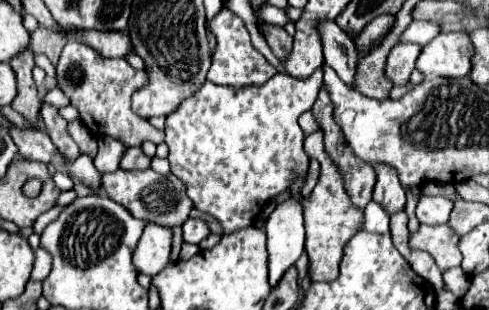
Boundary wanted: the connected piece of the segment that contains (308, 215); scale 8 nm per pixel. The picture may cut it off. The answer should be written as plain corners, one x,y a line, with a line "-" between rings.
316,130
304,138
304,150
310,158
316,158
322,166
322,174
312,194
308,198
302,196
302,202
300,202
300,206
304,208
306,252
310,258
310,276
312,276
312,282
314,280
332,282
340,274
340,260
344,256
344,246
358,232
362,224
362,210
356,210
352,206
340,182
340,172
336,170
336,166
332,166
332,162
328,162
328,156
324,154
324,144
322,144
322,130

